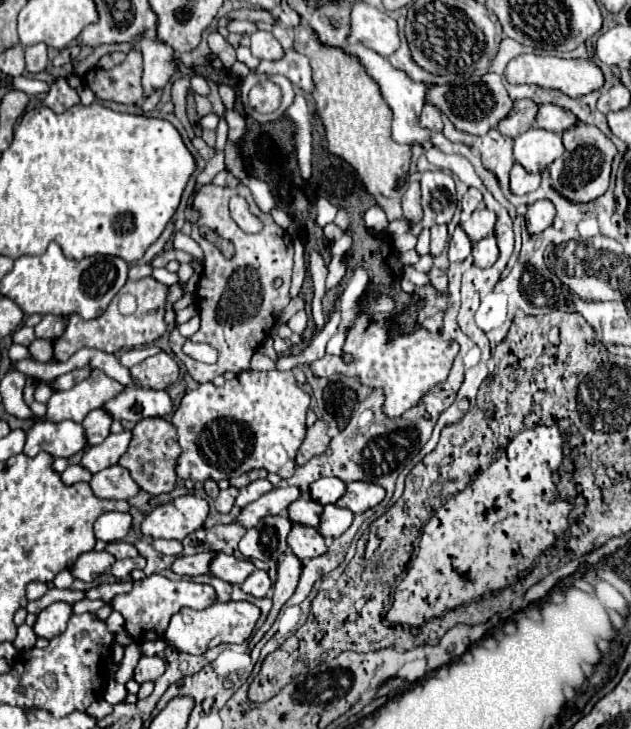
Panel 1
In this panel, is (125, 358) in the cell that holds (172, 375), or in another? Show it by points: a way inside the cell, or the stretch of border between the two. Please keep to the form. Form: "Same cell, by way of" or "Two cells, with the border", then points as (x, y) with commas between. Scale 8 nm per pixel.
Two cells, with the border (129, 368), (138, 365), (138, 363), (141, 363), (148, 357), (163, 352)

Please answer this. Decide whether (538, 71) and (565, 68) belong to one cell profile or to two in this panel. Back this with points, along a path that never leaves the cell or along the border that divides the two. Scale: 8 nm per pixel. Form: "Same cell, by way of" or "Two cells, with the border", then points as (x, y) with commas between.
Same cell, by way of (551, 66)

